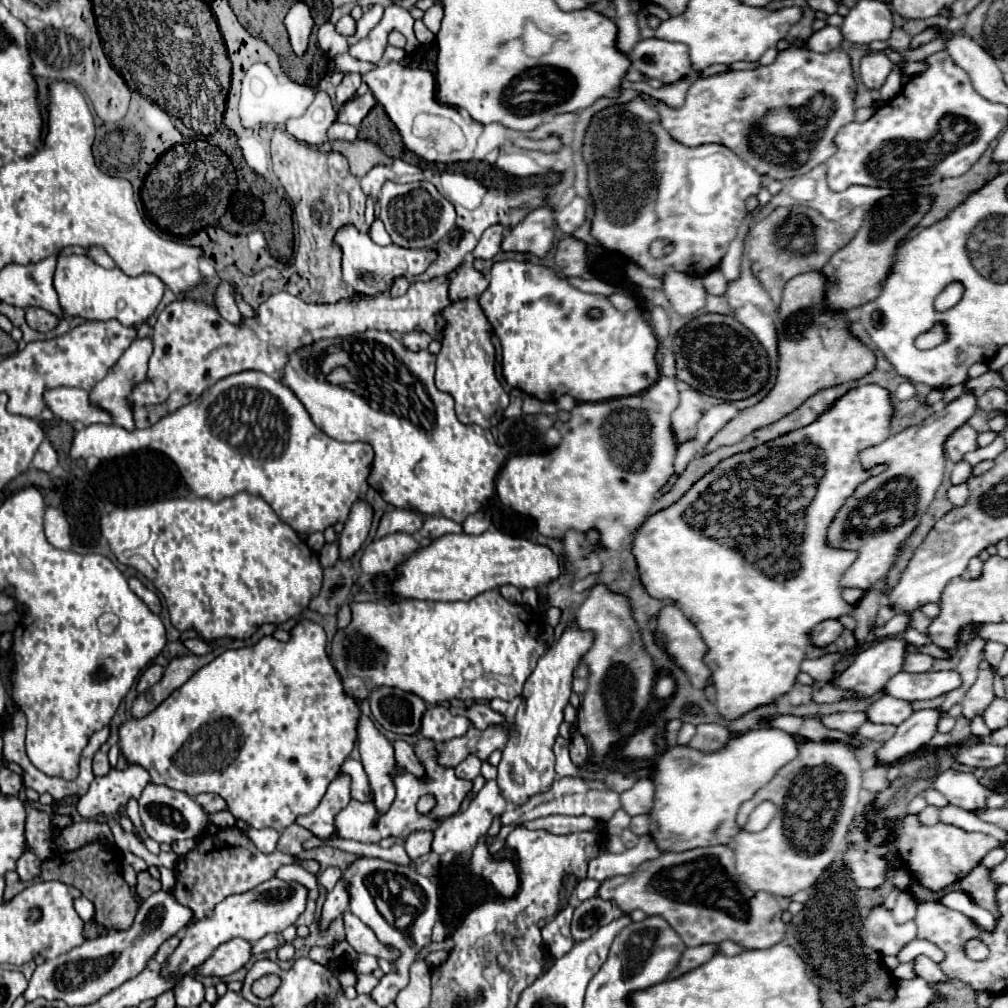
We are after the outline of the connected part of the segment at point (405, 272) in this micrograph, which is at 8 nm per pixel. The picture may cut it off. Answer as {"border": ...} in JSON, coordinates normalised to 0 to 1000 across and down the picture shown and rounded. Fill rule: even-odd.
{"border":[[[349,221],[339,223],[331,237],[329,243],[335,245],[339,249],[339,275],[341,281],[345,285],[349,285],[349,289],[353,293],[363,293],[369,295],[373,291],[381,291],[389,285],[389,279],[395,275],[413,275],[417,271],[421,271],[425,267],[427,261],[433,259],[435,255],[435,247],[433,245],[423,245],[423,247],[403,247],[397,243],[375,243],[367,237],[367,233],[363,229],[353,227]],[[369,281],[373,281],[373,285],[369,285]]]}

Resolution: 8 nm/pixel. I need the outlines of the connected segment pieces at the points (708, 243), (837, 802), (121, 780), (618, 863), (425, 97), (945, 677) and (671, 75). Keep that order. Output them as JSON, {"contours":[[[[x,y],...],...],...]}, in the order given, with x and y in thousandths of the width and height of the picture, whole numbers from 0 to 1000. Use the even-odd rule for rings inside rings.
{"contours":[[[[637,98],[601,106],[587,116],[579,138],[579,160],[583,164],[583,188],[589,199],[587,235],[601,247],[623,253],[627,261],[653,277],[659,275],[659,267],[653,265],[669,265],[669,269],[685,275],[696,275],[710,267],[742,211],[740,197],[750,195],[756,186],[756,176],[722,146],[679,146],[669,140],[659,130],[651,108]],[[649,237],[659,237],[665,243],[665,249],[657,257],[647,257],[643,251]]],[[[796,735],[792,751],[778,759],[772,769],[756,781],[742,797],[738,797],[732,805],[732,818],[736,820],[742,813],[742,809],[756,797],[766,795],[772,801],[772,807],[764,814],[764,818],[754,826],[742,826],[734,824],[726,836],[730,846],[730,866],[732,872],[744,880],[746,884],[760,884],[770,890],[786,890],[792,884],[804,882],[812,870],[827,856],[831,846],[837,842],[839,826],[843,824],[845,813],[849,805],[855,799],[855,763],[847,751],[847,745],[841,739],[835,737],[806,737]]],[[[127,757],[123,763],[111,763],[107,771],[95,771],[87,787],[75,797],[75,803],[83,813],[93,813],[97,809],[111,811],[125,803],[129,793],[139,793],[147,777],[147,765],[135,757]]],[[[639,828],[629,840],[621,842],[619,846],[595,846],[591,852],[583,856],[583,870],[599,874],[611,868],[625,868],[627,864],[631,864],[635,856],[651,852],[651,848],[655,848],[655,844],[651,844],[647,830]]],[[[389,61],[361,72],[359,80],[367,86],[375,102],[381,104],[385,116],[395,126],[401,144],[407,150],[431,162],[466,160],[470,156],[472,138],[478,132],[478,124],[460,118],[460,114],[454,108],[433,100],[433,82],[427,70],[407,68]]],[[[893,666],[887,670],[877,686],[899,695],[911,695],[911,693],[927,693],[937,688],[942,688],[944,684],[950,684],[954,680],[954,672],[950,666],[925,666],[925,668],[897,668]]],[[[651,37],[635,39],[625,51],[625,59],[635,72],[657,82],[673,80],[687,70],[683,47],[679,43],[667,43]]]]}

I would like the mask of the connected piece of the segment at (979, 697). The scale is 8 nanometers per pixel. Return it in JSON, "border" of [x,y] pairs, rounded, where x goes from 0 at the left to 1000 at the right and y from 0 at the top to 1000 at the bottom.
{"border":[[[974,654],[972,662],[970,662],[970,674],[954,693],[954,711],[956,713],[964,715],[970,709],[974,711],[976,705],[982,701],[982,697],[986,695],[984,674],[986,674],[984,660],[978,654]]]}

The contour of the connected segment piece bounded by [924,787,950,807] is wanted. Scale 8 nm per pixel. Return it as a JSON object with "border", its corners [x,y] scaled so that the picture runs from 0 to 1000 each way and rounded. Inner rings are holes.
{"border":[[[927,781],[919,783],[919,785],[917,785],[917,791],[919,791],[919,795],[921,795],[923,799],[929,799],[929,801],[938,801],[938,799],[942,799],[940,793],[937,793],[937,789],[933,789]]]}

